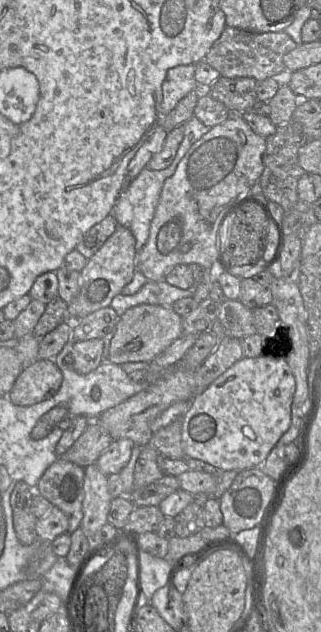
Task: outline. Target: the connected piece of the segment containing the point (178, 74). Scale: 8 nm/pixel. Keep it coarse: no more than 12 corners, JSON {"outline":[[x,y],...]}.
{"outline":[[195,64],[170,68],[162,83],[165,114],[198,86]]}

